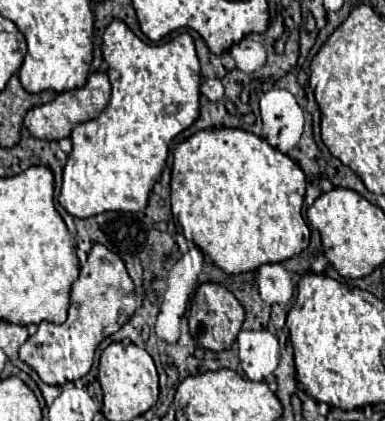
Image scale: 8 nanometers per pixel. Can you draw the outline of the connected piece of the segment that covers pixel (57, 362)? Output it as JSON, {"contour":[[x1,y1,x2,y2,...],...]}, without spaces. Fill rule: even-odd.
{"contour":[[94,244,86,264,80,268,80,278,72,284,68,320,60,326,40,322,38,332,30,336,20,348,20,360,36,370,40,380,46,384,62,386,66,382,78,380,92,368,96,346,110,334,118,332,130,320,136,308,138,294,124,262,106,246]]}

